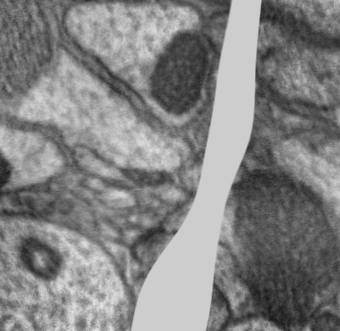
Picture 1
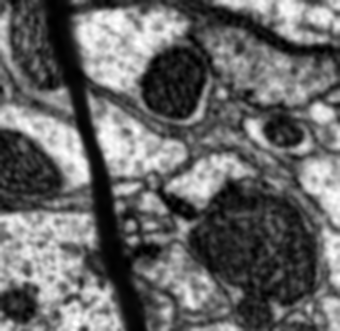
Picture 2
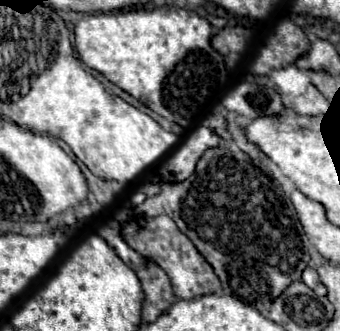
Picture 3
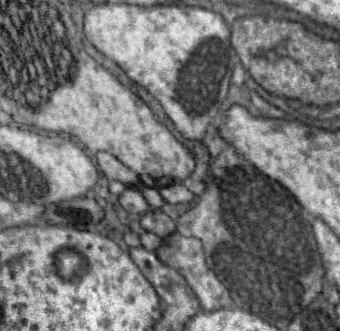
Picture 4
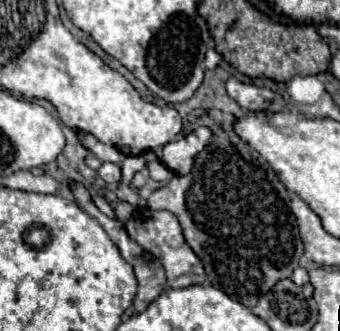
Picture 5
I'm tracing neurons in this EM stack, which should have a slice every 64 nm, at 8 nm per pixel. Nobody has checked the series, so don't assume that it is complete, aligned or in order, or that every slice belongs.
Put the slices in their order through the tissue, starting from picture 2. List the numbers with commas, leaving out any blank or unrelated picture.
2, 3, 5, 1, 4

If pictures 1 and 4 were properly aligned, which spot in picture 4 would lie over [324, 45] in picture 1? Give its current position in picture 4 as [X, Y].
[320, 44]

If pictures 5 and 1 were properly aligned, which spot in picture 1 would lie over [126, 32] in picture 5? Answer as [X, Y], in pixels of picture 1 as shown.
[133, 56]

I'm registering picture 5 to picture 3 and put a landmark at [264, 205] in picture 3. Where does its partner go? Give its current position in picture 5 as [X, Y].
[269, 210]

